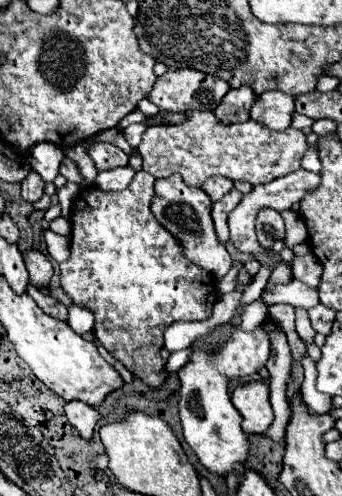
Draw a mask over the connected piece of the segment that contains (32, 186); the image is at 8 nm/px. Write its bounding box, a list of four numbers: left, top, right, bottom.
[21,170,45,202]

